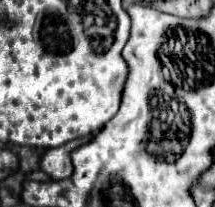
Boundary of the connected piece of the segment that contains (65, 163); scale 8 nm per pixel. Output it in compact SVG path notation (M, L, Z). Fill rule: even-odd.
M94 135L68 142L59 148L49 148L41 160L41 170L45 170L53 180L69 178L73 173L73 165L69 161L69 148L77 148L89 142Z

